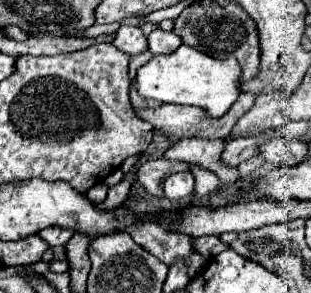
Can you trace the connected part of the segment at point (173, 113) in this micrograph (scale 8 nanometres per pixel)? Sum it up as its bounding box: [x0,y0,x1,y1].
[134,92,256,144]

